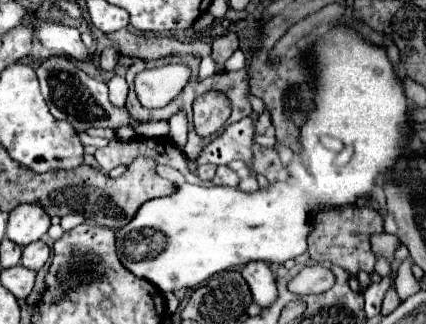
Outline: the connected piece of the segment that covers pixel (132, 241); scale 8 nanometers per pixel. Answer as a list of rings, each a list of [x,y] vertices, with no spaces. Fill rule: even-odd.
[[[338,25],[316,43],[312,59],[316,67],[316,111],[302,127],[302,159],[294,159],[288,165],[288,181],[274,183],[256,193],[242,193],[232,187],[200,187],[184,183],[178,187],[176,195],[150,199],[116,235],[116,255],[128,271],[150,281],[160,291],[176,291],[200,285],[210,275],[236,265],[240,267],[248,261],[264,259],[270,263],[284,263],[308,249],[306,237],[310,231],[310,217],[316,209],[352,205],[358,197],[370,195],[380,179],[392,175],[394,163],[406,151],[404,145],[410,131],[406,127],[408,103],[386,51],[364,43],[354,31]],[[328,141],[342,141],[342,145],[354,147],[354,155],[346,167],[334,167],[338,149],[328,147]]]

